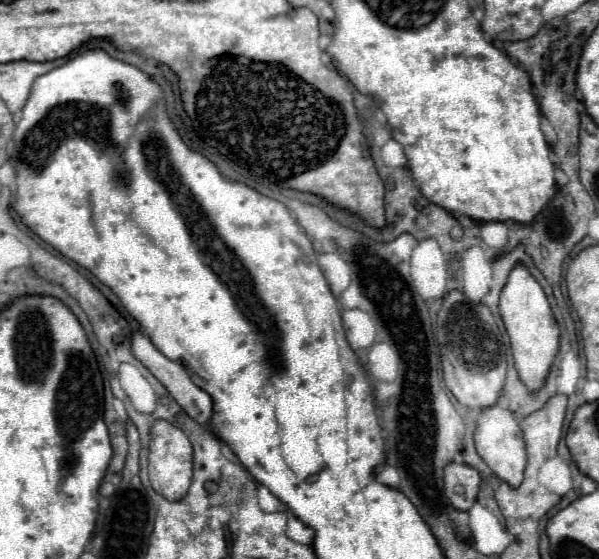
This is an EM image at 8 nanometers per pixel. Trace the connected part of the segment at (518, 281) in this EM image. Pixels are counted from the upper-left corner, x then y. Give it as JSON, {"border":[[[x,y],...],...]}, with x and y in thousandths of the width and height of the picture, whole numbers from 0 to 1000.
{"border":[[[871,474],[858,478],[845,513],[838,517],[835,564],[851,603],[851,621],[858,635],[858,657],[865,660],[865,674],[871,674],[878,696],[891,703],[891,696],[905,696],[905,682],[912,682],[918,657],[928,642],[935,621],[935,592],[905,513]]]}

